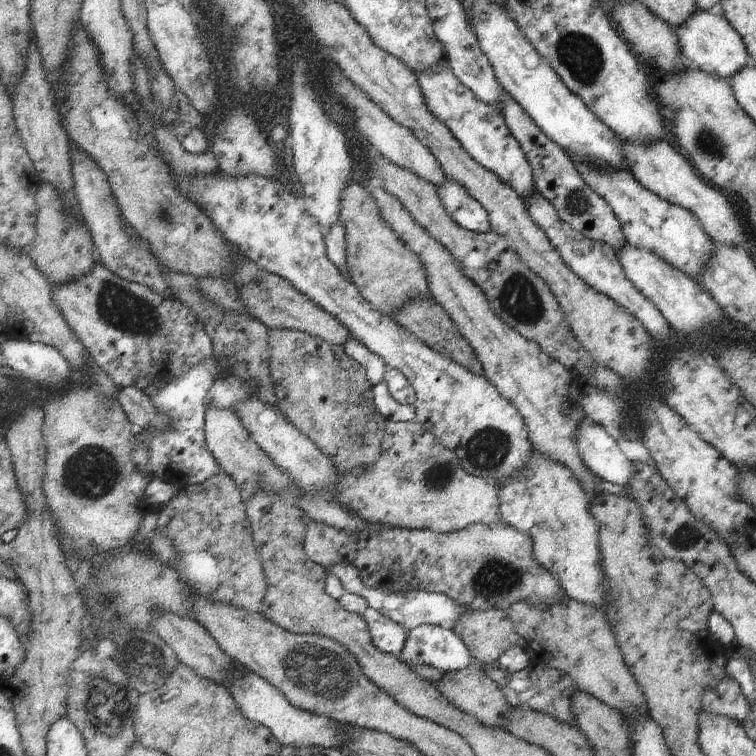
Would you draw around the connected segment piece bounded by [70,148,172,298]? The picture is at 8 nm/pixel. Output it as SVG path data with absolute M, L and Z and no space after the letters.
M74 148L70 154L75 195L79 200L81 216L91 232L91 239L96 250L96 261L120 278L147 286L159 292L163 298L172 298L160 264L154 260L150 250L143 246L142 240L130 234L132 229L128 228L128 224L121 216L121 210L113 196L106 174L86 152Z

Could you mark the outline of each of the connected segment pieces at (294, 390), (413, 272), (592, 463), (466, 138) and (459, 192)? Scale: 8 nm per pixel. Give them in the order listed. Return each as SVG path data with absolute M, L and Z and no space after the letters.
M268 329L271 357L269 371L275 386L277 408L304 436L332 459L338 473L365 469L374 464L380 454L385 418L379 413L370 396L373 385L365 368L346 354L342 345L333 345L323 338L294 329Z
M350 179L340 195L339 222L345 228L350 282L383 315L392 315L412 299L430 297L425 263L402 242L381 217L374 197Z
M584 418L577 428L576 444L583 463L597 477L618 486L629 486L632 462L604 427Z
M446 59L440 60L439 65L415 75L428 112L451 130L454 138L480 166L496 173L501 181L509 184L522 200L525 200L534 188L533 170L519 142L509 131L499 108L478 100L475 94L454 76Z
M446 177L437 186L437 193L450 218L462 228L475 233L492 231L484 207L458 181Z

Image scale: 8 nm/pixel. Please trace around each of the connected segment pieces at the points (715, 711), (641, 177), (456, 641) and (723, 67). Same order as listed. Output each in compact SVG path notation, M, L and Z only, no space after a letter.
M725 676L716 688L703 692L701 710L711 715L724 715L742 725L750 707L736 680Z
M620 139L619 147L633 177L660 198L689 210L700 221L704 232L714 243L734 244L737 247L744 244L740 222L736 220L728 200L714 187L707 185L700 176L696 176L694 166L690 165L667 141L632 142Z
M420 625L410 629L407 632L406 644L396 657L408 666L429 666L443 673L464 670L473 662L468 647L451 627L432 625Z
M698 7L683 25L673 27L673 32L676 35L679 49L686 62L704 72L710 73L712 76L720 77L721 79L729 80L733 74L736 74L740 69L746 67L746 58L748 51L745 47L745 41L734 30L734 27L723 17L718 10L704 10Z

